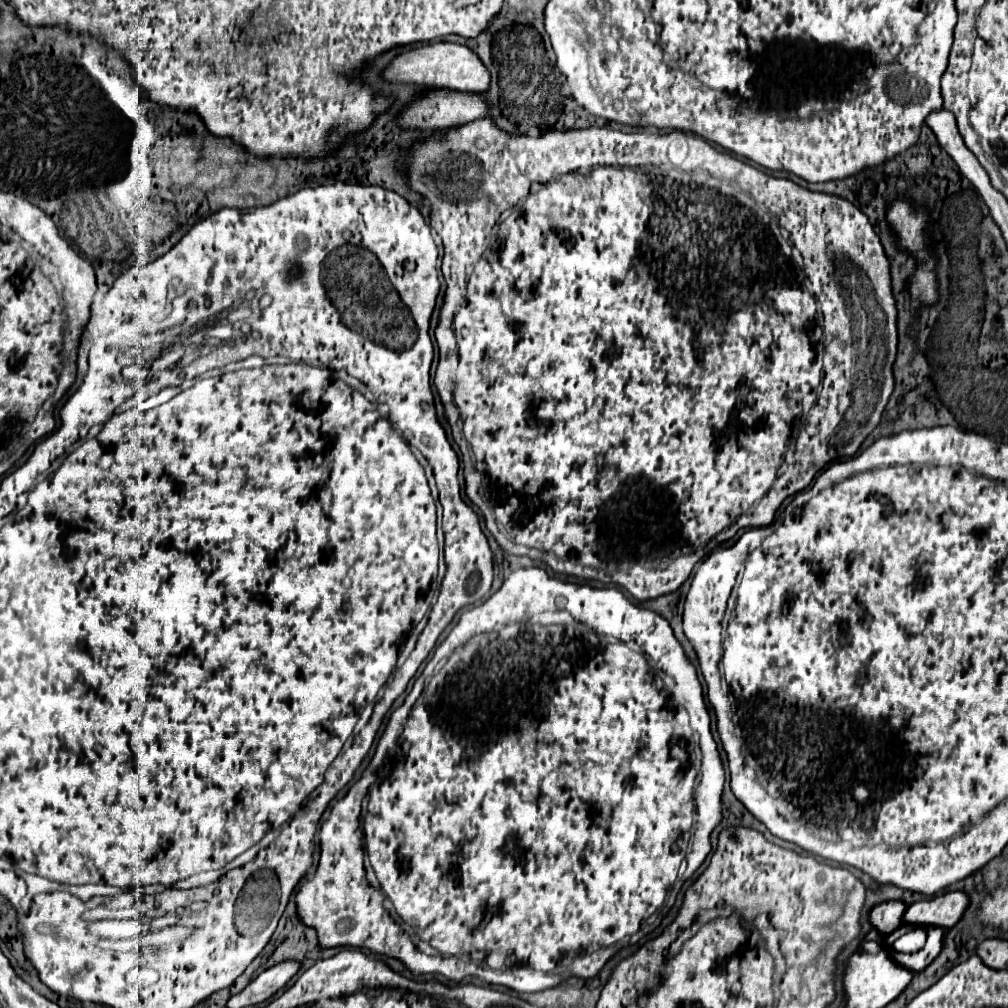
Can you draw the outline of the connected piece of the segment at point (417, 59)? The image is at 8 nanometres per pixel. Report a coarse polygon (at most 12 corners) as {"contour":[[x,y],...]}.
{"contour":[[462,44],[400,54],[390,82],[484,92],[490,72]]}

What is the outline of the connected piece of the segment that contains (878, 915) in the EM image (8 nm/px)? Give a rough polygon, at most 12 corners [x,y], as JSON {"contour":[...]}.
{"contour":[[882,902],[870,910],[870,924],[882,934],[902,924],[906,904]]}

